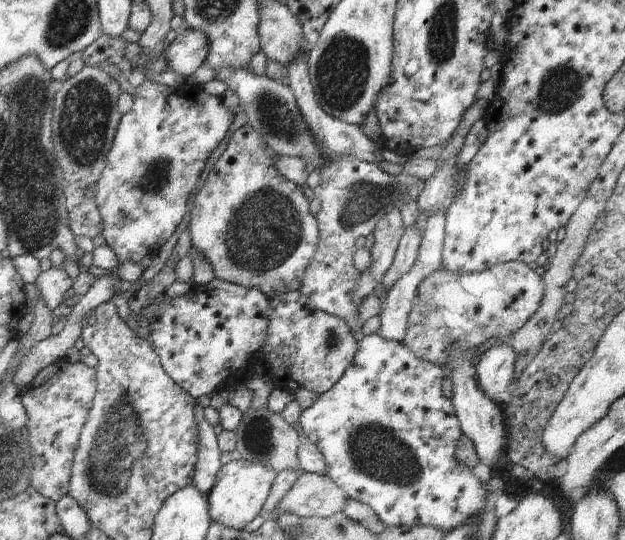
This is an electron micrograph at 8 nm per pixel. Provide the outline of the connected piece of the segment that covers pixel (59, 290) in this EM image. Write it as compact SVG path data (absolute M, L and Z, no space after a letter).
M52 267L38 275L35 285L47 307L53 311L72 293L73 281L66 271Z

